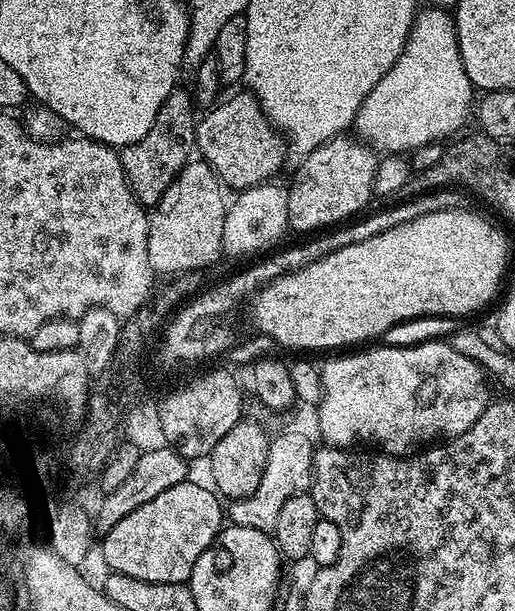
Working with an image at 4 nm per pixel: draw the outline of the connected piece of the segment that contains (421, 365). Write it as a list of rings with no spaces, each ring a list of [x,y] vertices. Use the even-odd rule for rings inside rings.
[[[448,341],[420,343],[417,347],[371,347],[357,350],[360,351],[357,355],[341,354],[344,355],[341,359],[332,359],[320,367],[320,435],[327,446],[352,449],[364,445],[360,443],[373,443],[376,446],[373,448],[385,455],[404,457],[421,445],[432,445],[466,433],[488,407],[489,380],[484,368],[452,349]]]

